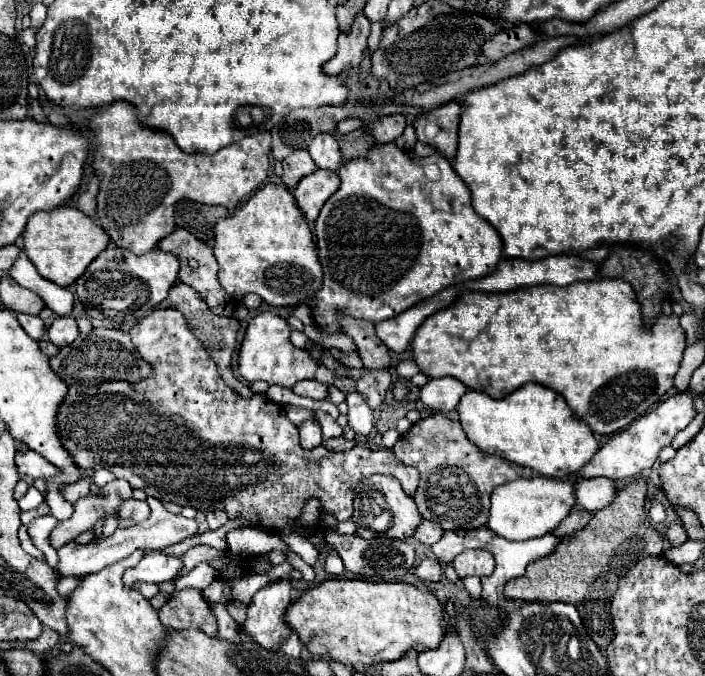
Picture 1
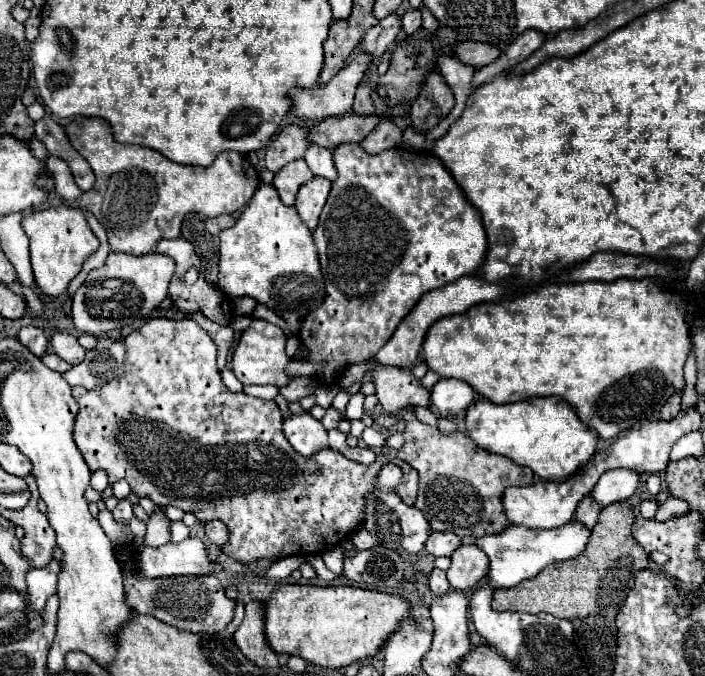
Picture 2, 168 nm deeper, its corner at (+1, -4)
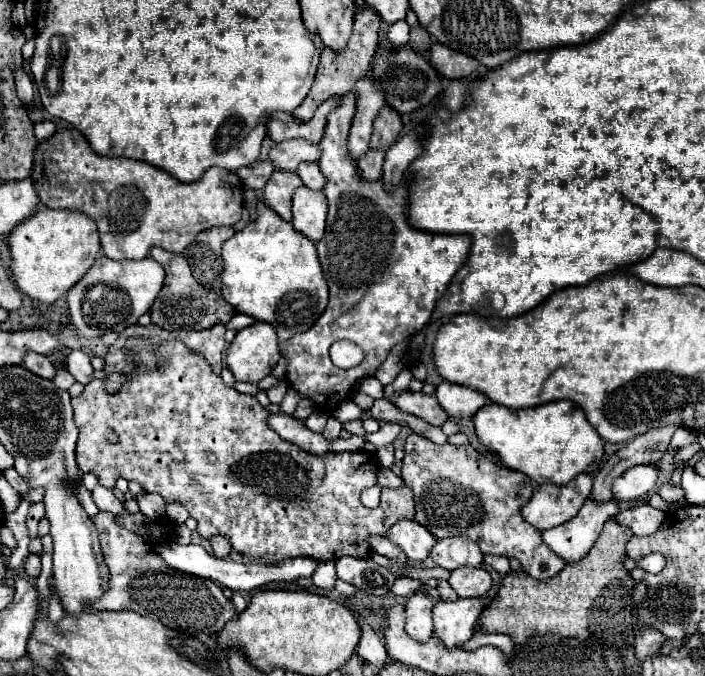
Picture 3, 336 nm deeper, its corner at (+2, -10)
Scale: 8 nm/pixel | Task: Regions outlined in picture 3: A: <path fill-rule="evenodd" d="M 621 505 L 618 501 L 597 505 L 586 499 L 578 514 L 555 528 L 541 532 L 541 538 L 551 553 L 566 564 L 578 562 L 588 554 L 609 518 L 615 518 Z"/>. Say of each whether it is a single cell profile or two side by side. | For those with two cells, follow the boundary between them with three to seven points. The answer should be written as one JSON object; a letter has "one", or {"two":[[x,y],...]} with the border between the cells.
{"A":"one"}

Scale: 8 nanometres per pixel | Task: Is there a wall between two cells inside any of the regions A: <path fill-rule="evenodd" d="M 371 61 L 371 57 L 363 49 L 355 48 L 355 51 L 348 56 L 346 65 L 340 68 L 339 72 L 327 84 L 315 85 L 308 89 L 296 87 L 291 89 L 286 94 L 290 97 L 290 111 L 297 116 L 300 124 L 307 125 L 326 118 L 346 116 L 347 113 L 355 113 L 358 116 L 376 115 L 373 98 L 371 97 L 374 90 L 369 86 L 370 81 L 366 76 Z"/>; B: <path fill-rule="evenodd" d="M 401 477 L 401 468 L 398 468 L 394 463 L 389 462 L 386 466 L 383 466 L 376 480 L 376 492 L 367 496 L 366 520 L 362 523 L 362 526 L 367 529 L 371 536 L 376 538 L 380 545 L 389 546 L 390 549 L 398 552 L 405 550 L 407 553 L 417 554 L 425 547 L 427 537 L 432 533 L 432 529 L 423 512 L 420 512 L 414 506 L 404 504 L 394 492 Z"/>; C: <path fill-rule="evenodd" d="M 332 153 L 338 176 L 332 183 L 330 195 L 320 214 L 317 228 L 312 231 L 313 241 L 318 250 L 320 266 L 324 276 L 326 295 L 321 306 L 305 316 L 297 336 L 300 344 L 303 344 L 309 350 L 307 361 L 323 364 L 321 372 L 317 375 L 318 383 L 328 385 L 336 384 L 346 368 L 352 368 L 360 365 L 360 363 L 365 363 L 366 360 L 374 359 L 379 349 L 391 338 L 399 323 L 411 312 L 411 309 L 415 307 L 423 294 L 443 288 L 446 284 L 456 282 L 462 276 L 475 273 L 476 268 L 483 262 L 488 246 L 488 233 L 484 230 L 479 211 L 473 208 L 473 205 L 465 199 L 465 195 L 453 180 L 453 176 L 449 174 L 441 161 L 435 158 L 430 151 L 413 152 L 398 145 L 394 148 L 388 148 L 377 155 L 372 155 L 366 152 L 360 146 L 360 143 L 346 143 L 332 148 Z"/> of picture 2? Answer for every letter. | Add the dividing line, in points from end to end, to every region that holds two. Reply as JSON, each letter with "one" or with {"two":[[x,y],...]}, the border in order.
{"A":{"two":[[365,74],[355,90],[351,112]]},"B":"one","C":"one"}

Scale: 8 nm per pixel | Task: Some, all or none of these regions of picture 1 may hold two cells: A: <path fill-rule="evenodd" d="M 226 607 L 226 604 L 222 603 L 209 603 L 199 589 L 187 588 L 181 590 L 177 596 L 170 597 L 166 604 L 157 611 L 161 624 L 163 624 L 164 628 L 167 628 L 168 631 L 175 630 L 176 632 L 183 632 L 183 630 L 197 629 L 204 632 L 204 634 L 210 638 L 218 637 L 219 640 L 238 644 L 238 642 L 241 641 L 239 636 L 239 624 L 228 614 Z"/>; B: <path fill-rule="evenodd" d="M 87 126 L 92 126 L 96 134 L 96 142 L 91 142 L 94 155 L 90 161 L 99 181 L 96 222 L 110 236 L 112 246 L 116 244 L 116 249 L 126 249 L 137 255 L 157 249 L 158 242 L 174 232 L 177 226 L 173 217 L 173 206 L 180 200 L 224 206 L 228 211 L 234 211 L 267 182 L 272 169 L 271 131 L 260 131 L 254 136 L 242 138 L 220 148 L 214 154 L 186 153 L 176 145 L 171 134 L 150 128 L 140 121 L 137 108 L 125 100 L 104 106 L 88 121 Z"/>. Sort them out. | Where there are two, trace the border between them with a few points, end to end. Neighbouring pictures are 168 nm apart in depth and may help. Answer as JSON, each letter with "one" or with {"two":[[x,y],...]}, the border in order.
{"A":{"two":[[209,603],[208,606],[211,614],[216,621],[217,636]]},"B":"one"}

